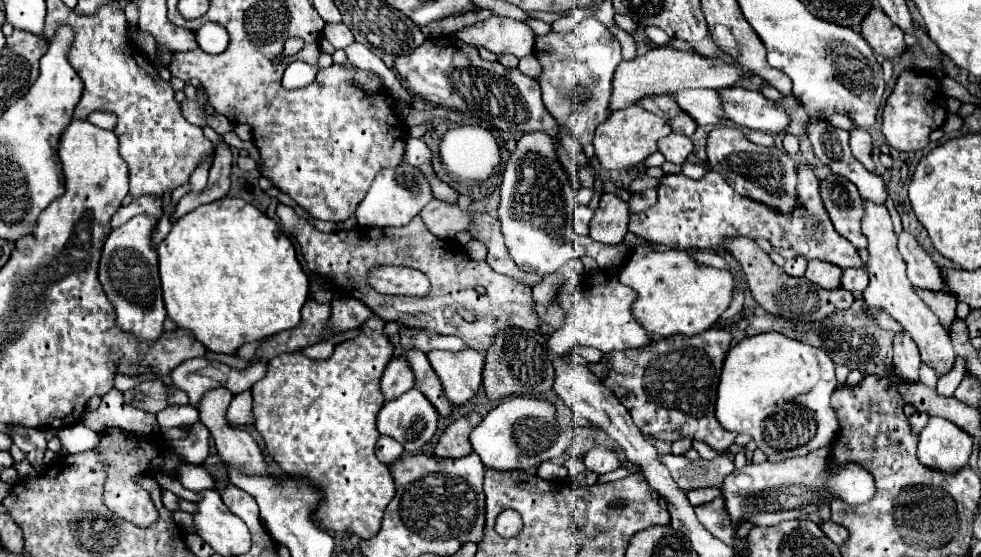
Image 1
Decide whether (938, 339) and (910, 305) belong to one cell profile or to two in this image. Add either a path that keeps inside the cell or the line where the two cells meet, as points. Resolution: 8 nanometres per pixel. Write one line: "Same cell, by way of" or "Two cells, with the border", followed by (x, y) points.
Same cell, by way of (919, 327)

